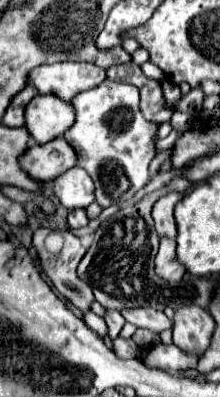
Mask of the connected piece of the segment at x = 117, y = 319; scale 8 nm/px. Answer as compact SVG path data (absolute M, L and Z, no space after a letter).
M107 311L105 321L107 321L107 325L109 325L109 333L107 333L107 335L109 335L111 339L115 339L115 337L119 335L119 331L121 331L123 323L125 323L123 315L121 315L121 313L117 313L117 311Z

